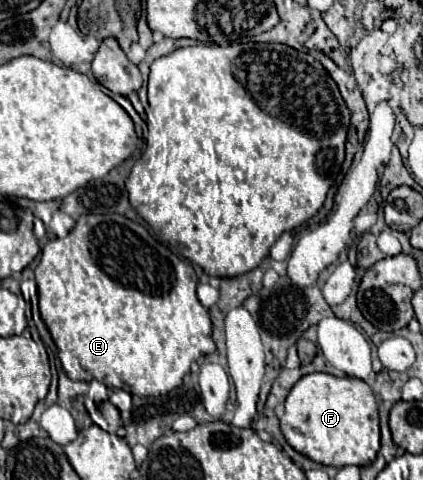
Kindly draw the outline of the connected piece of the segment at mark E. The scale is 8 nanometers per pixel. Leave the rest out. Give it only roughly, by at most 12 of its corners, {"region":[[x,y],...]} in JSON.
{"region":[[120,214],[42,248],[70,380],[162,396],[212,354],[188,260]]}

